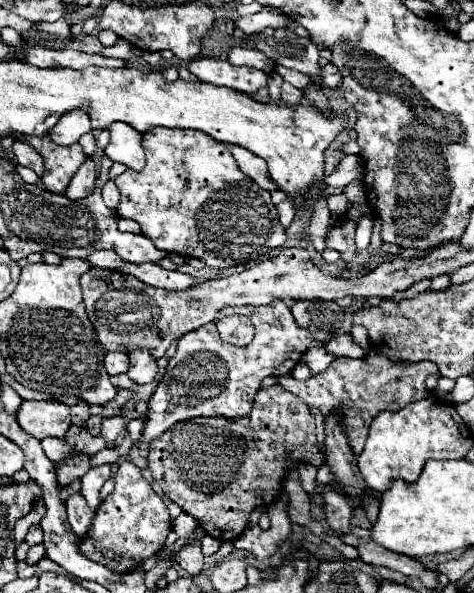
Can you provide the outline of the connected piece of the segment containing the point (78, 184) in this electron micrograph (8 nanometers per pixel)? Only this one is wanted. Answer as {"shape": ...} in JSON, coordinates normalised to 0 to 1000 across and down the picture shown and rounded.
{"shape":[[[186,266],[169,283],[165,290],[156,293],[152,300],[152,310],[143,314],[143,320],[135,324],[139,334],[148,337],[169,337],[169,334],[181,334],[194,327],[198,320],[198,304],[203,304],[203,277],[194,273],[194,266]]]}

